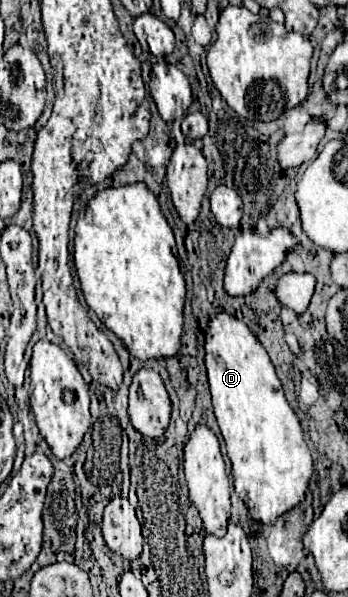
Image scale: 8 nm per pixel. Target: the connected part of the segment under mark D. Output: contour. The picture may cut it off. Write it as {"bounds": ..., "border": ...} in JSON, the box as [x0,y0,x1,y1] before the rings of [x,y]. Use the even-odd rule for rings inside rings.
{"bounds":[204,311,312,523],"border":[[[226,311],[216,313],[216,317],[208,321],[204,351],[206,351],[204,363],[208,371],[212,407],[226,443],[228,457],[232,461],[234,489],[248,507],[248,513],[256,521],[274,523],[278,515],[290,511],[304,499],[308,481],[312,477],[312,457],[304,441],[300,421],[284,397],[282,383],[274,371],[274,365],[270,363],[266,349],[262,347],[262,343],[246,323],[242,323],[234,315],[228,315]]]}

